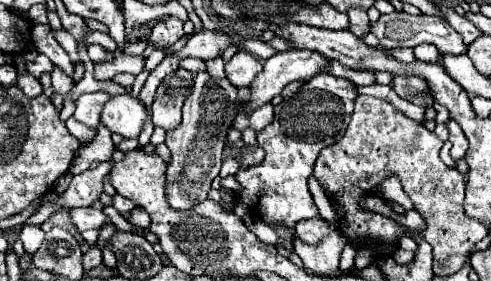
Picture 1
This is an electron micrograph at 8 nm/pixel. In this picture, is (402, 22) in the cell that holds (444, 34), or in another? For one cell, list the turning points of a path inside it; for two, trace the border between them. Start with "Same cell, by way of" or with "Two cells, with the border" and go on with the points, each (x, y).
Same cell, by way of (423, 27)

